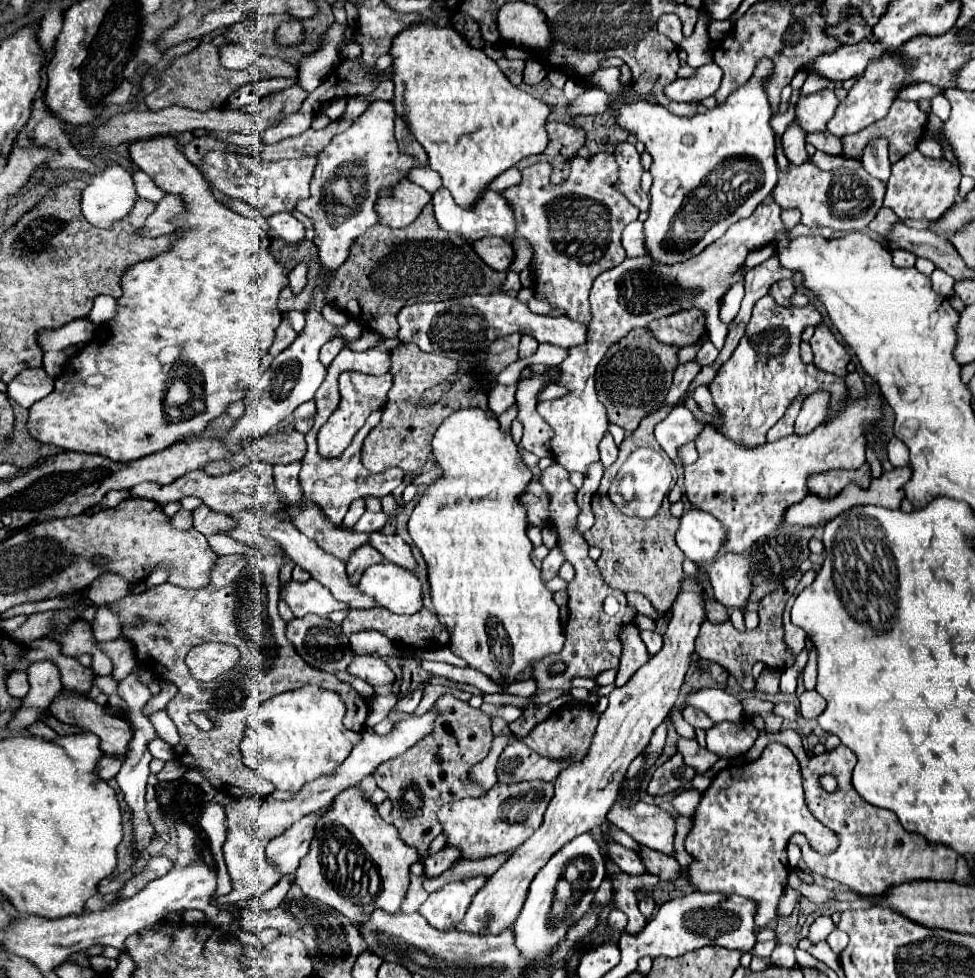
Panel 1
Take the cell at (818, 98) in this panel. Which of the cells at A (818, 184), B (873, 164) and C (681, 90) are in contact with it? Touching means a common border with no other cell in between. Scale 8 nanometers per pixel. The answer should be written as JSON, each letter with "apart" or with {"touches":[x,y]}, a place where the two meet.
{"A":"apart","B":"apart","C":"apart"}

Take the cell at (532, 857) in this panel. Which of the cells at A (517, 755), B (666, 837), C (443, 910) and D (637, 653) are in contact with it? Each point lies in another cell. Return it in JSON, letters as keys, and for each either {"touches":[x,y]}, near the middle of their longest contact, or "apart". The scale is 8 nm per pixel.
{"A":{"touches":[562,770]},"B":{"touches":[611,807]},"C":{"touches":[471,901]},"D":{"touches":[634,674]}}

